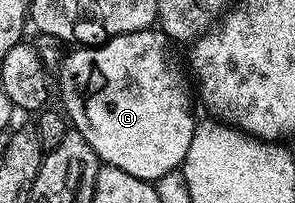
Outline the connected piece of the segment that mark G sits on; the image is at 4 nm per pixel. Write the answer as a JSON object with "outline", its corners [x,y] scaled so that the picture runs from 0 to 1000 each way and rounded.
{"outline":[[[536,138],[380,172],[356,202],[312,246],[254,246],[210,291],[193,340],[197,517],[353,813],[410,828],[464,882],[532,897],[617,813],[668,616],[620,335],[576,187]]]}

